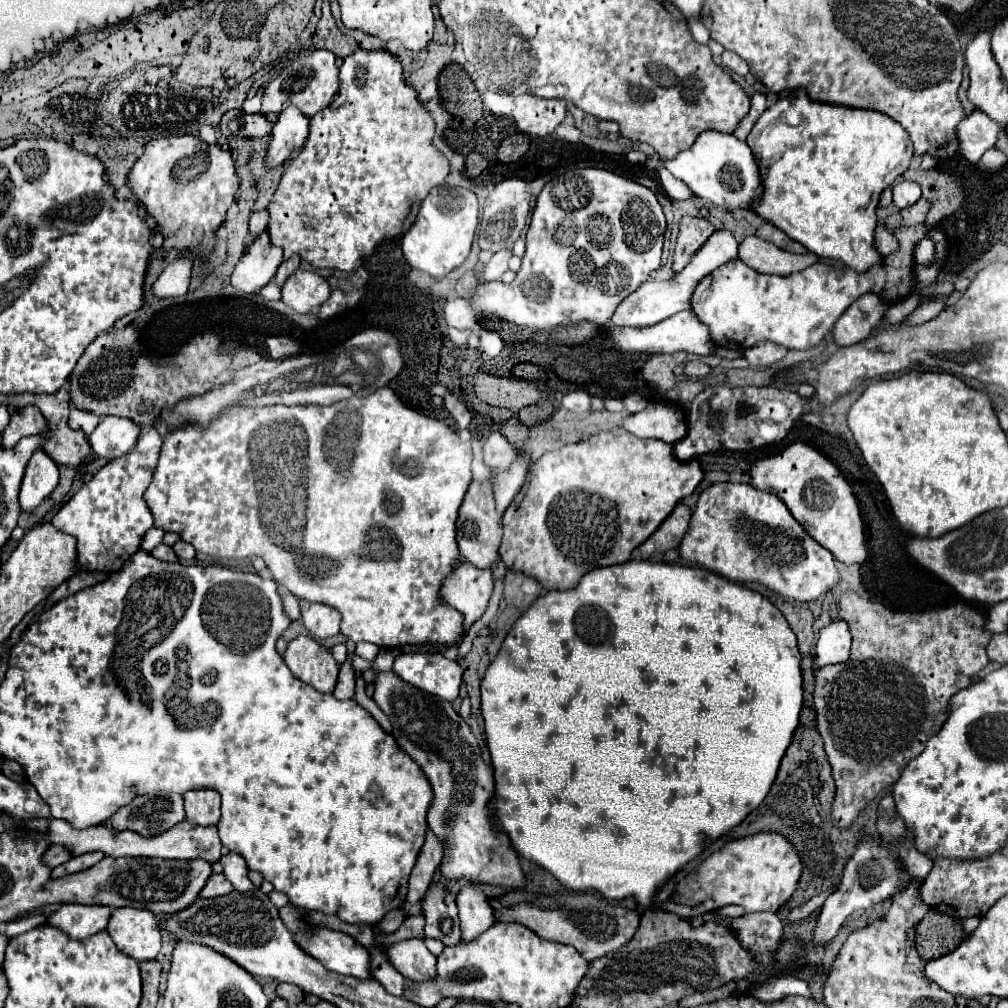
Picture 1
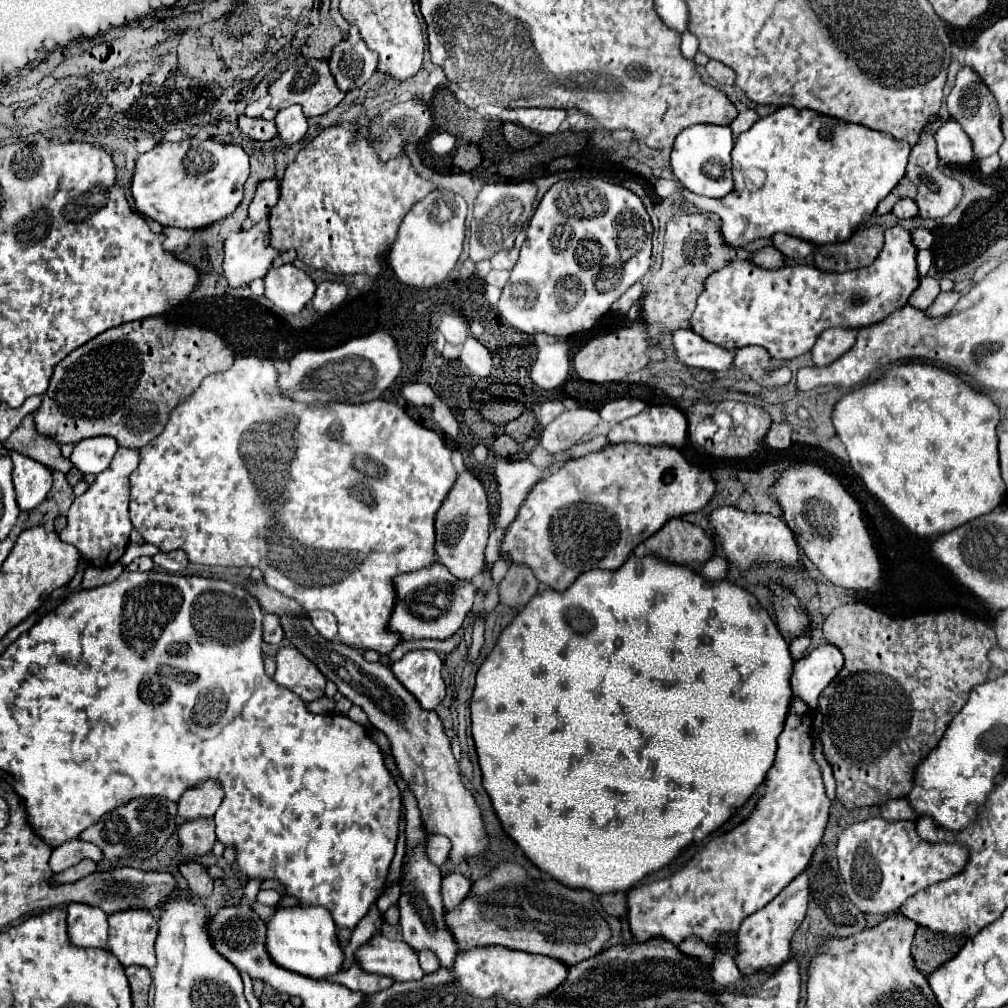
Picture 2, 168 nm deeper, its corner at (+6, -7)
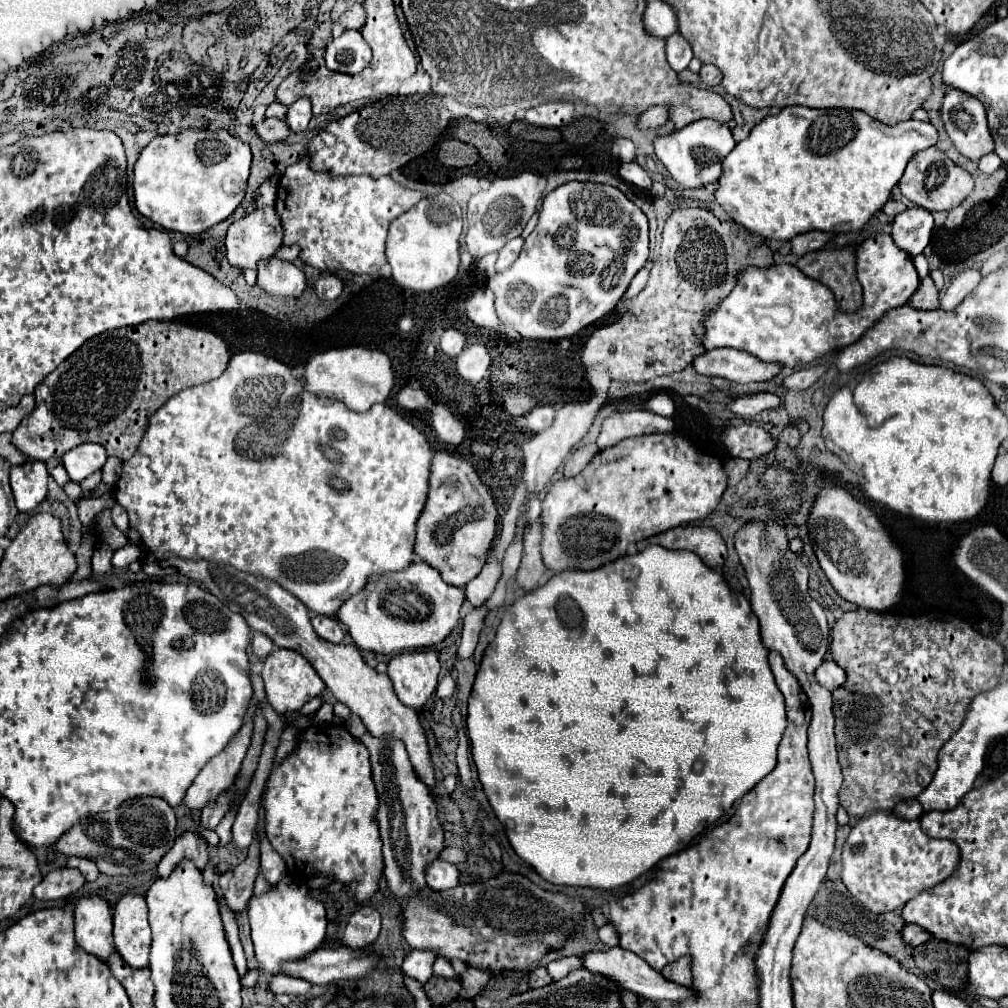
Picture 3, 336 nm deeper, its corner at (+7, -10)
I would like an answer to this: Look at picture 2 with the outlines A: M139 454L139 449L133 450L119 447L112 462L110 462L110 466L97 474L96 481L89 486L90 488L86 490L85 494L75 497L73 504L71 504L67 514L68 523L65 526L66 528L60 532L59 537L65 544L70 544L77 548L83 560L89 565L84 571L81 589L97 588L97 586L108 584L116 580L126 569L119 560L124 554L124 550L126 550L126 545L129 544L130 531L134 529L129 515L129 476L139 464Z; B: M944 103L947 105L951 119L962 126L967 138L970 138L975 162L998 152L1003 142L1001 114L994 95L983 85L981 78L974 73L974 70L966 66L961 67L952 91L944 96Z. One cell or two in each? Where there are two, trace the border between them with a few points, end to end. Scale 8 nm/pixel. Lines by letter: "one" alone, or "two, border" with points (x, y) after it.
A: two, border (118, 561), (105, 567), (89, 565)
B: one

